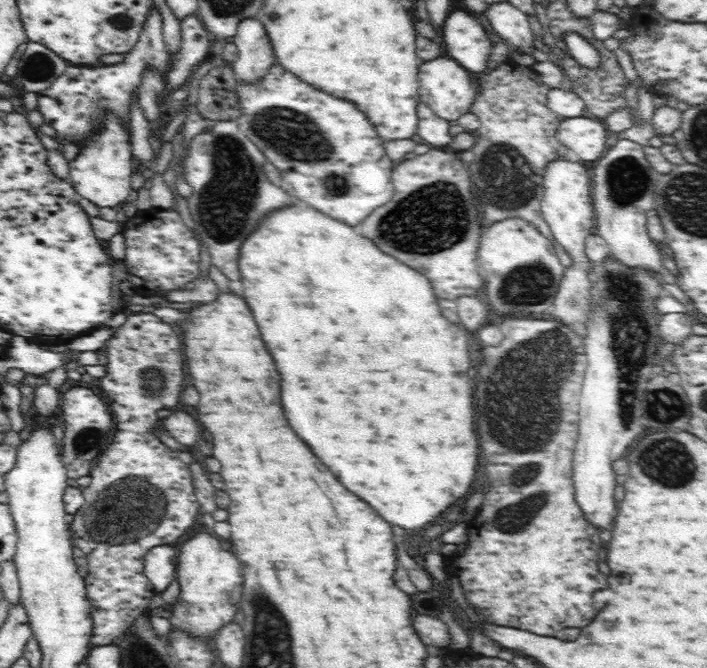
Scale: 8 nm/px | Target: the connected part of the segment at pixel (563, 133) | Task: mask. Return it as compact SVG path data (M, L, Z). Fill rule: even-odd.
M588 117L563 119L557 130L559 141L582 162L597 161L606 152L607 128Z

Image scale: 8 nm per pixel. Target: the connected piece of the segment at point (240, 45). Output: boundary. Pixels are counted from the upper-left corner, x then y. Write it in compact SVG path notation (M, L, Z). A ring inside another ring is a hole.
M256 18L242 20L232 42L237 46L237 58L232 62L237 82L260 82L276 61L266 29Z

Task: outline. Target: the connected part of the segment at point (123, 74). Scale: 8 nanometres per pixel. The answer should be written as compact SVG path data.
M153 5L148 10L148 17L144 20L144 28L138 42L125 54L121 62L103 67L68 64L52 86L39 93L37 108L44 118L43 122L52 126L61 140L75 145L88 140L90 134L99 129L98 122L102 112L115 114L123 120L125 128L130 129L132 98L139 91L142 74L146 74L148 68L153 68L155 72L165 76L172 66L170 53L166 51L162 39L162 15L157 6Z

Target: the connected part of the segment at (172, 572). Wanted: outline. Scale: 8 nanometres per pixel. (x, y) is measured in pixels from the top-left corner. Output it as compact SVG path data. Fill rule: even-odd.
M154 546L143 558L144 575L146 575L158 593L164 592L176 581L176 549L174 546Z

